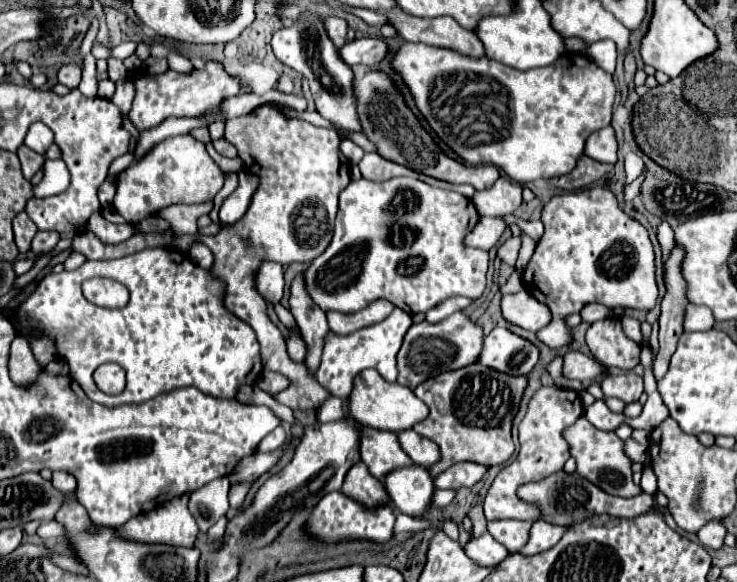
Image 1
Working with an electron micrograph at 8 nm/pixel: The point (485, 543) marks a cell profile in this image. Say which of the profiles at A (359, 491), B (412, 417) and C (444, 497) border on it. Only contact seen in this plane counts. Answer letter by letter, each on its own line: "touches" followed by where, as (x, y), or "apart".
A: apart
B: apart
C: apart

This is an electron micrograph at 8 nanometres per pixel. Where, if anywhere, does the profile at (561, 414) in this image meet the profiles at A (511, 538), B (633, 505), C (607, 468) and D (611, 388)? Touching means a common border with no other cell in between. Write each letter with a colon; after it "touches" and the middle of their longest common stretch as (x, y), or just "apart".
A: touches (506, 518)
B: touches (532, 482)
C: touches (564, 436)
D: apart

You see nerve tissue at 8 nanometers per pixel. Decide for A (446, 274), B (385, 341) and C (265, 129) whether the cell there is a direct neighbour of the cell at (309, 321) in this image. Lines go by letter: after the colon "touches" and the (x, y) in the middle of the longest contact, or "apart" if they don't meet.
A: touches (310, 296)
B: touches (321, 351)
C: touches (308, 368)

